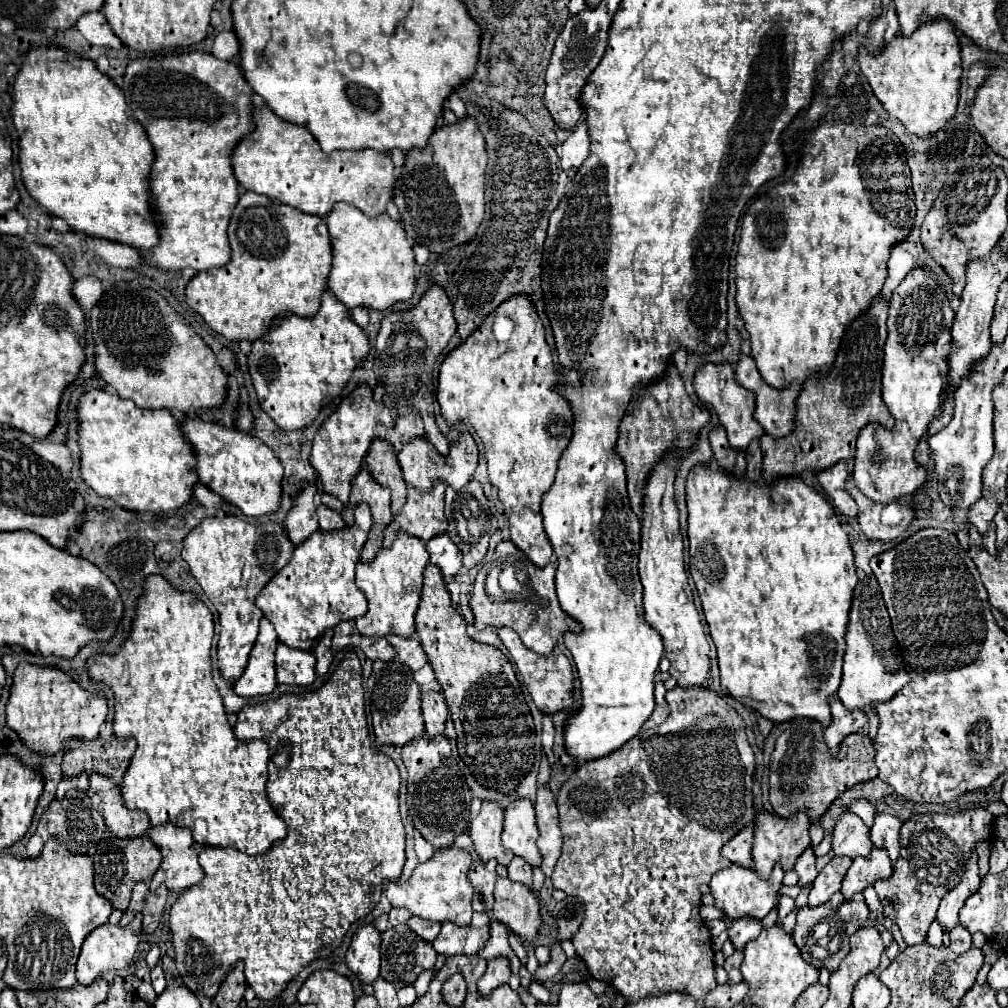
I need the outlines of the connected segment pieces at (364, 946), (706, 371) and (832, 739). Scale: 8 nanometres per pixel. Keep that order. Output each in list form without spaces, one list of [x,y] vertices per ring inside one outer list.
[[[374,924],[358,926],[358,930],[352,936],[352,942],[346,952],[346,964],[348,968],[358,974],[358,978],[366,984],[374,982],[378,978],[380,968],[380,938],[382,932]]]
[[[732,362],[702,364],[702,368],[696,370],[696,376],[694,376],[694,390],[700,398],[700,402],[712,406],[714,412],[718,414],[718,420],[726,428],[732,448],[746,450],[746,446],[752,442],[752,438],[758,438],[764,434],[764,428],[754,418],[754,402],[756,402],[754,392],[746,390],[744,386],[738,386],[738,382],[734,382],[734,364]]]
[[[838,696],[830,698],[830,710],[832,710],[832,722],[824,730],[824,740],[832,748],[830,752],[836,756],[836,748],[842,742],[842,738],[852,732],[858,732],[868,718],[864,710],[846,710],[846,706],[838,702]]]

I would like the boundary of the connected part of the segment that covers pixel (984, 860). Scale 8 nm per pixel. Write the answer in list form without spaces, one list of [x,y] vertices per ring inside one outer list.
[[[982,840],[978,844],[978,866],[981,877],[985,876],[989,870],[988,856],[990,856],[990,842],[992,840]]]

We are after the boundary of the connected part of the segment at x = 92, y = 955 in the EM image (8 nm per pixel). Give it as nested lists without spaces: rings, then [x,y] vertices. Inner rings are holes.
[[[136,914],[134,922],[130,922],[126,926],[106,922],[106,926],[98,926],[98,930],[92,930],[86,936],[86,942],[82,944],[82,950],[80,950],[80,956],[78,956],[78,962],[76,962],[78,982],[90,984],[98,976],[102,976],[104,972],[126,968],[134,960],[134,954],[136,954],[136,948],[138,948],[138,942],[140,942],[140,928],[142,928],[142,916]],[[136,928],[138,928],[138,934],[136,934]]]

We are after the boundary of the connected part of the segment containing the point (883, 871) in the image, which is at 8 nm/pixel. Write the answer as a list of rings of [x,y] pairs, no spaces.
[[[872,846],[870,854],[866,858],[854,858],[844,882],[842,882],[842,894],[846,900],[850,900],[856,892],[862,892],[866,886],[880,878],[888,878],[892,874],[892,862],[886,858],[884,850],[878,850],[878,846]]]

